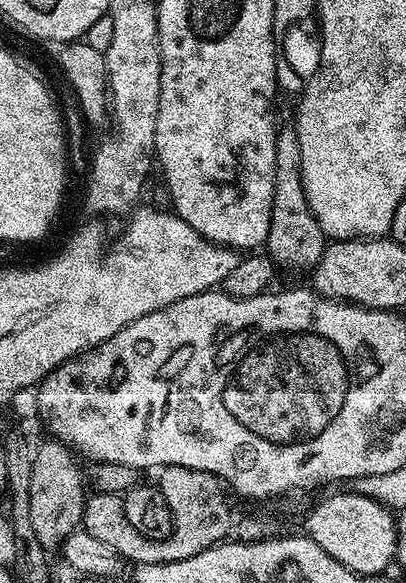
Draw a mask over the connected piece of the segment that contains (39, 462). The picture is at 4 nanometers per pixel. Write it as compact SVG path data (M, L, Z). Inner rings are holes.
M45 441L39 444L34 463L30 466L30 519L36 540L40 540L44 547L58 548L73 530L81 527L88 490L82 487L82 470L78 467L79 459L74 451L63 442Z

